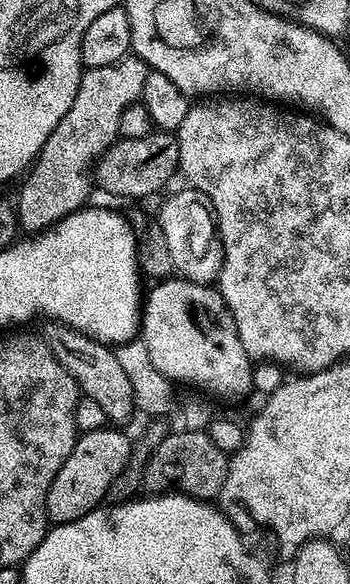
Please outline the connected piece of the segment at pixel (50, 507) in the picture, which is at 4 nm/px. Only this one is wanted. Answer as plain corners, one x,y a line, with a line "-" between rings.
124,429
86,430
78,437
45,497
45,513
50,523
74,522
106,501
115,476
123,472
129,462
129,455
135,449
134,443
129,443
128,436
121,430

